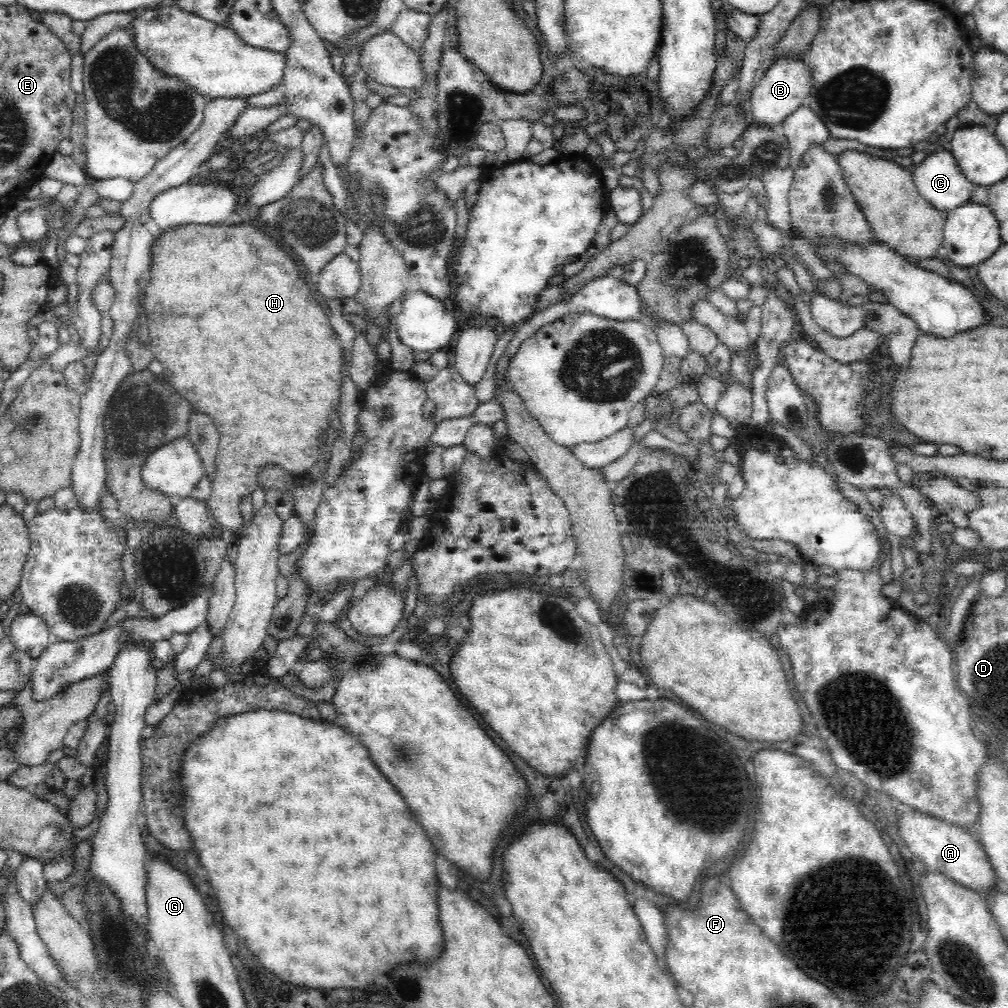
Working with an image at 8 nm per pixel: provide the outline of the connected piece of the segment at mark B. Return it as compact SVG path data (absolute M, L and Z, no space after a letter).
M782 56L775 58L772 66L766 70L760 82L754 88L751 100L751 114L758 125L780 125L788 115L808 97L812 90L812 73L800 56Z

